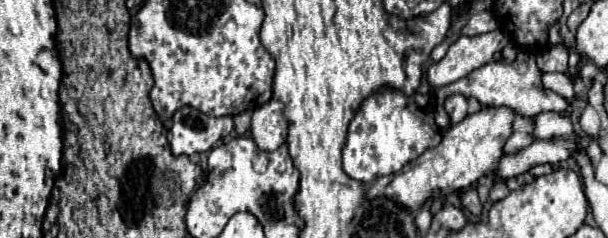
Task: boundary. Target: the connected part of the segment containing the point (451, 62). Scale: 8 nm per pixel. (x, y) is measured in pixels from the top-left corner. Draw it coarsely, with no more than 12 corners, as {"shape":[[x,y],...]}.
{"shape":[[503,31],[461,35],[427,69],[443,87],[467,77],[505,47]]}

